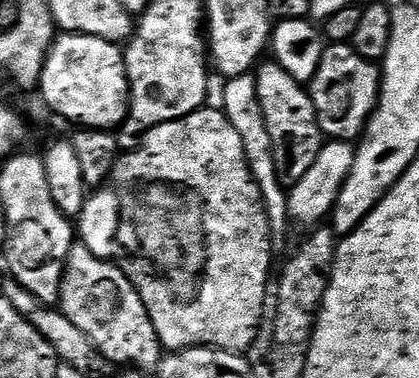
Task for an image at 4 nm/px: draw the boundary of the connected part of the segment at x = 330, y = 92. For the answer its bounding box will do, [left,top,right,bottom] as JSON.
[310,43,382,141]

